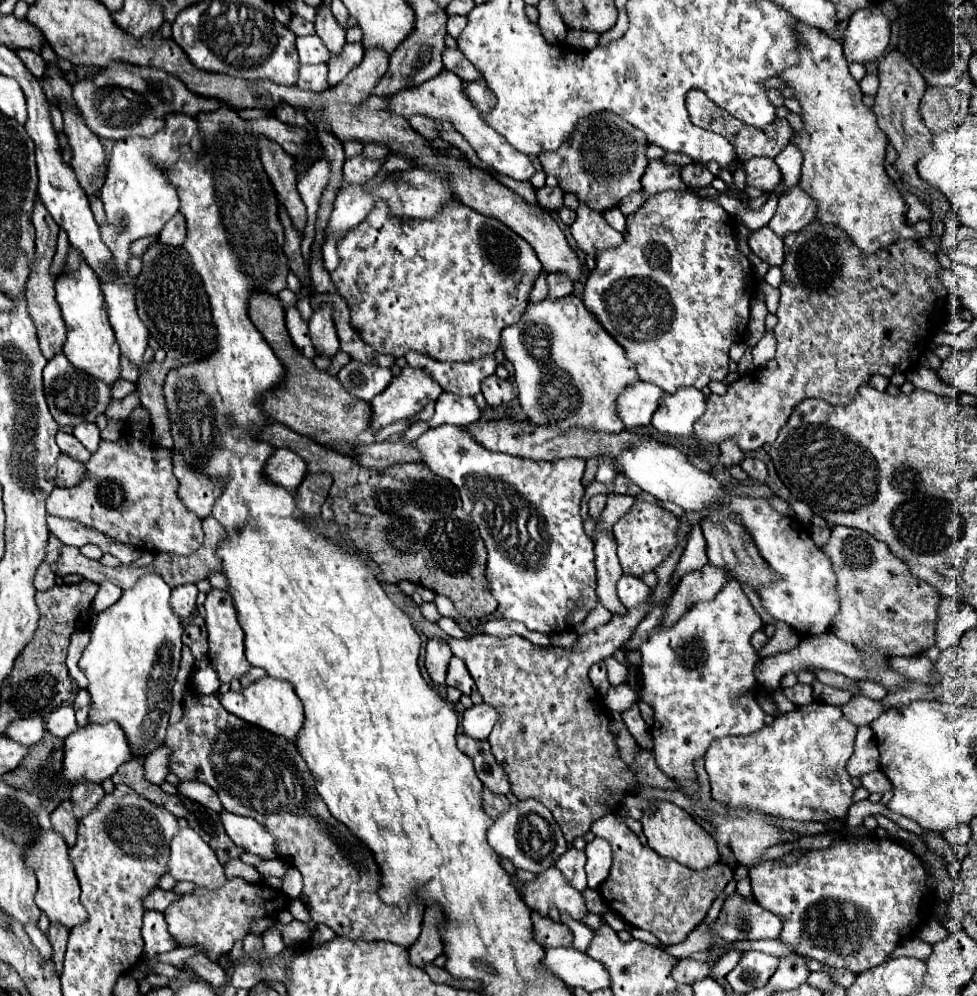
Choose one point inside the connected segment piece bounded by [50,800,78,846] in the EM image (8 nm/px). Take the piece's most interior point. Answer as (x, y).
(62, 820)

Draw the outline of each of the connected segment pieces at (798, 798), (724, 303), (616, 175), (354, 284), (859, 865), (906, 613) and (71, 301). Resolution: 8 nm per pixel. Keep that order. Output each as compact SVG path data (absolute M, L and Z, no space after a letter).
M812 702L800 708L802 710L792 710L788 714L776 716L770 726L764 726L754 734L724 736L710 744L704 760L706 772L710 776L710 796L714 800L724 802L732 808L746 806L776 818L792 818L804 822L830 822L836 818L846 818L852 804L852 794L856 790L850 782L846 764L854 752L854 738L858 728L844 720L844 714L838 706Z
M660 192L648 198L634 214L626 216L624 242L614 250L600 252L582 300L626 350L640 380L652 382L664 392L676 392L680 386L702 390L708 382L722 380L728 374L728 350L734 342L742 340L748 326L752 288L752 266L736 248L732 218L724 208L694 192Z
M594 112L576 124L572 136L558 150L544 152L538 158L542 170L556 176L562 192L574 194L596 212L604 212L618 206L618 202L630 192L642 188L640 178L648 166L648 146L644 132L634 128L622 116L614 112Z
M376 200L370 218L366 216L364 222L352 228L336 248L340 264L330 272L330 278L338 294L348 302L352 328L376 352L394 358L406 356L408 350L440 362L492 356L500 346L502 328L516 324L524 314L534 280L542 270L540 260L526 240L458 200L448 202L430 220L398 220L396 216L386 216L386 202Z
M872 838L870 842L864 842L864 844L848 844L848 842L832 842L830 848L826 850L808 850L796 864L792 866L772 866L770 862L762 862L758 866L752 866L750 868L750 880L752 880L752 890L754 890L754 900L762 906L762 908L768 908L770 912L774 912L776 916L780 916L782 920L782 932L778 936L780 942L784 942L786 946L794 948L794 952L798 954L804 954L808 958L814 958L826 966L832 966L832 968L848 968L852 970L854 974L860 974L868 968L874 968L882 962L886 962L888 954L896 948L898 940L904 936L904 934L910 934L912 930L916 930L916 926L920 924L920 904L930 903L930 896L924 896L929 893L929 889L926 886L926 880L928 880L928 874L924 870L924 866L920 864L920 858L914 856L910 850L902 848L900 844L890 844L888 838L884 840L878 840L878 838Z
M834 526L824 552L830 556L838 576L840 612L834 618L832 632L840 640L852 646L872 644L888 656L918 656L934 646L940 594L916 580L910 568L884 542L864 530Z
M80 262L78 270L68 270L56 276L56 302L66 324L66 344L62 348L66 358L76 368L112 386L120 378L120 350L106 314L106 300L100 288L100 280L88 264Z

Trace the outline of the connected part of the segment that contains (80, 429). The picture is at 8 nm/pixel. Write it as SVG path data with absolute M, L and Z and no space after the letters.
M88 422L78 424L78 426L74 428L74 436L76 436L90 452L96 452L98 442L100 442L100 430L98 430L96 424L88 424Z

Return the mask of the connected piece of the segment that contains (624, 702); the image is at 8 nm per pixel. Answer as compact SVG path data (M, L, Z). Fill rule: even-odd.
M620 684L620 686L612 686L604 698L606 706L612 712L624 712L632 706L632 702L638 702L636 694L630 690L628 684Z

